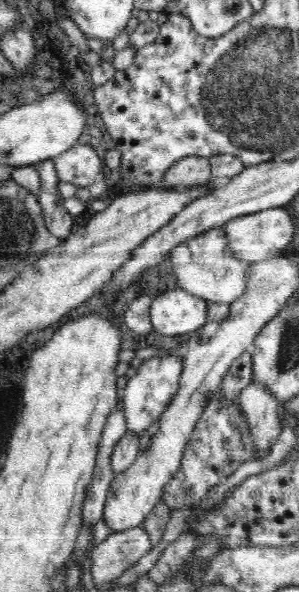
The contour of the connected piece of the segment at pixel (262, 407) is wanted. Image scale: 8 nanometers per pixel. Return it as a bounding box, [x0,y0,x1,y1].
[238,382,282,460]

